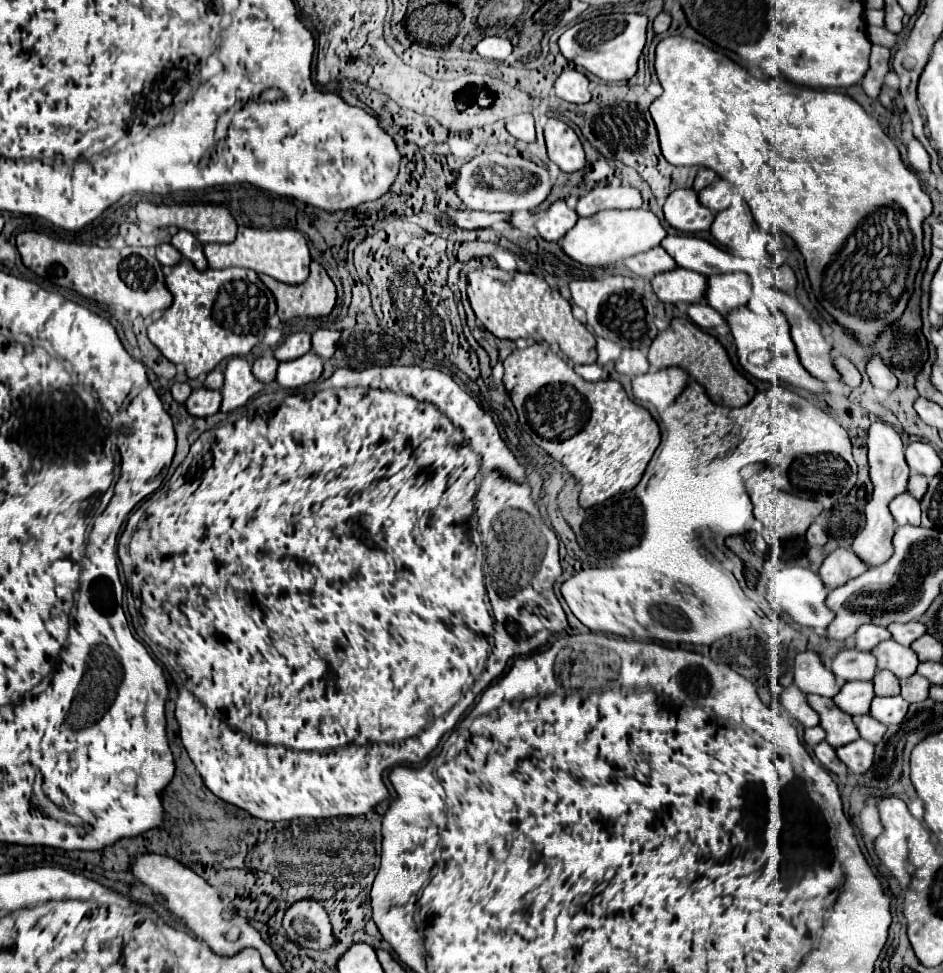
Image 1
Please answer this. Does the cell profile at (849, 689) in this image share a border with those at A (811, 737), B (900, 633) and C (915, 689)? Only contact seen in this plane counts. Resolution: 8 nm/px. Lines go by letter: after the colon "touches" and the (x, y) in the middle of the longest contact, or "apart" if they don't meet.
A: apart
B: apart
C: apart

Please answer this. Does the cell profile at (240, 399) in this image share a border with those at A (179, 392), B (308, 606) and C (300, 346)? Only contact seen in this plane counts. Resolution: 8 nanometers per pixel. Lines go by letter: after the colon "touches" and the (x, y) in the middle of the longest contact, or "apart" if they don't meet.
A: apart
B: touches (248, 401)
C: apart

